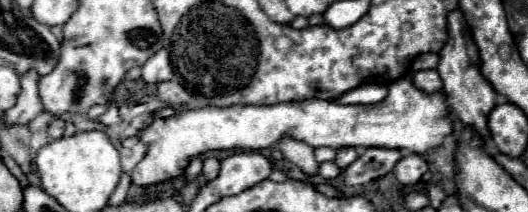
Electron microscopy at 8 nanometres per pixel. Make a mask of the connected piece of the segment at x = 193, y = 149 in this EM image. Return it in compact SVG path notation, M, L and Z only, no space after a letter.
M405 75L405 77L401 77L401 79L393 81L393 83L389 83L389 95L387 95L381 103L375 103L375 105L341 105L341 103L325 101L325 99L303 99L303 101L273 103L273 105L231 105L231 107L193 107L193 109L189 109L189 107L161 107L161 109L155 111L153 123L137 133L137 137L145 143L147 149L145 149L145 155L141 157L141 161L135 165L135 169L133 169L133 173L131 173L131 179L133 179L133 183L135 183L137 187L147 189L147 187L153 187L153 185L159 185L159 183L173 181L173 179L181 177L183 171L185 171L185 167L189 165L189 161L191 161L193 157L197 157L197 155L207 153L207 151L263 151L263 149L275 147L283 137L293 137L293 139L303 141L303 143L307 143L307 145L311 145L311 147L333 147L333 149L339 149L339 147L363 147L363 149L367 149L367 147L387 147L387 149L403 149L403 151L411 151L411 153L419 153L419 155L421 155L421 153L425 153L425 151L429 151L429 149L441 145L443 139L445 139L447 135L451 135L451 133L453 133L453 123L451 123L451 119L449 119L449 109L447 109L447 105L445 105L443 95L441 95L441 93L427 95L427 93L419 91L419 89L411 83L411 77L409 77L409 75Z

